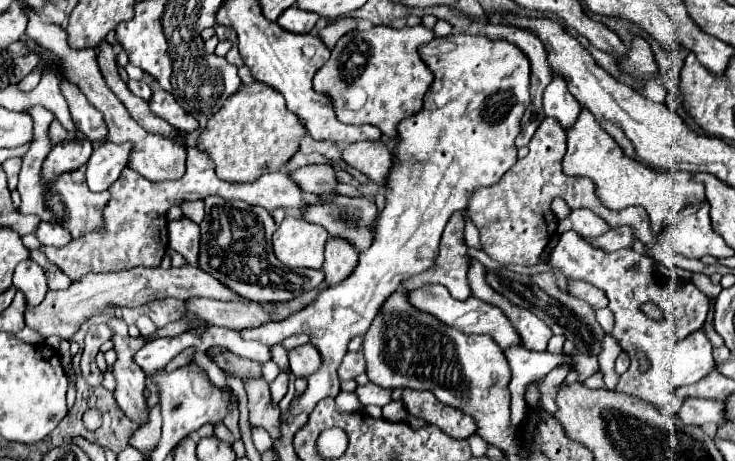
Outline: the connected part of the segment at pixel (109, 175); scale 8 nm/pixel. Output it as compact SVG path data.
M112 141L102 143L94 149L92 157L86 163L86 181L90 191L106 191L112 187L112 183L120 177L122 169L128 165L130 153L134 145L122 143L116 145Z

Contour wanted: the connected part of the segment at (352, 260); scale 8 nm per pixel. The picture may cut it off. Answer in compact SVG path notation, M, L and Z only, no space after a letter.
M328 237L324 255L326 255L324 275L328 285L334 285L334 283L340 283L340 279L346 279L358 263L358 251L354 249L354 245L340 237Z

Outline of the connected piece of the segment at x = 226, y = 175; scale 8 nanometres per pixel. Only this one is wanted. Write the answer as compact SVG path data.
M252 83L242 85L242 89L226 99L210 117L196 147L214 161L218 179L228 183L252 183L264 173L280 171L298 151L304 133L302 121L286 109L282 95L270 91L270 87L262 87L262 83Z

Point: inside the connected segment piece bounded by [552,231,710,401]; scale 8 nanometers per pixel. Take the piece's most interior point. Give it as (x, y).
(629, 279)

